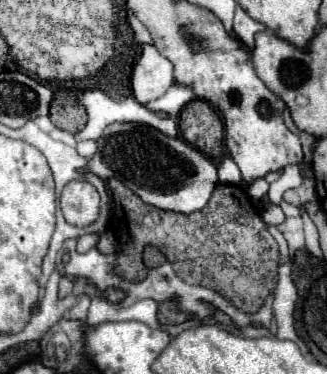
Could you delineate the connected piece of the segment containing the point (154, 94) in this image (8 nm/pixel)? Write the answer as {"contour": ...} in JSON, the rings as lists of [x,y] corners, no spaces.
{"contour":[[[141,44],[141,58],[133,68],[131,88],[137,102],[147,104],[163,96],[173,84],[173,64],[151,44]]]}

